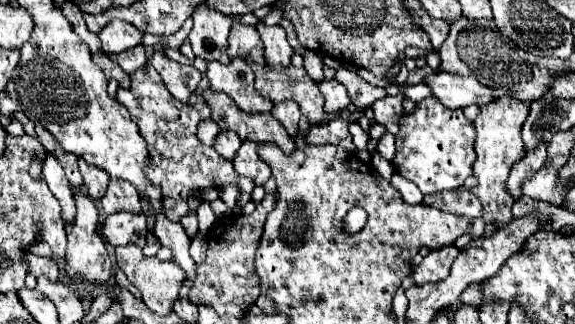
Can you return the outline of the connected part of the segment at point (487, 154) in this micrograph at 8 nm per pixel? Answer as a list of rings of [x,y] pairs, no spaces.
[[[503,97],[499,101],[493,101],[491,105],[481,105],[481,113],[473,121],[473,125],[477,129],[477,141],[475,141],[477,161],[473,165],[473,175],[477,179],[477,185],[471,189],[471,193],[483,205],[481,217],[483,217],[485,227],[487,227],[483,237],[489,237],[493,233],[489,227],[501,229],[509,221],[513,221],[511,207],[513,207],[515,199],[507,191],[505,183],[507,183],[511,165],[519,157],[523,157],[523,153],[525,153],[525,145],[523,145],[523,139],[521,139],[521,127],[525,123],[527,115],[529,115],[529,105],[523,105],[521,101],[513,101],[511,97]]]

